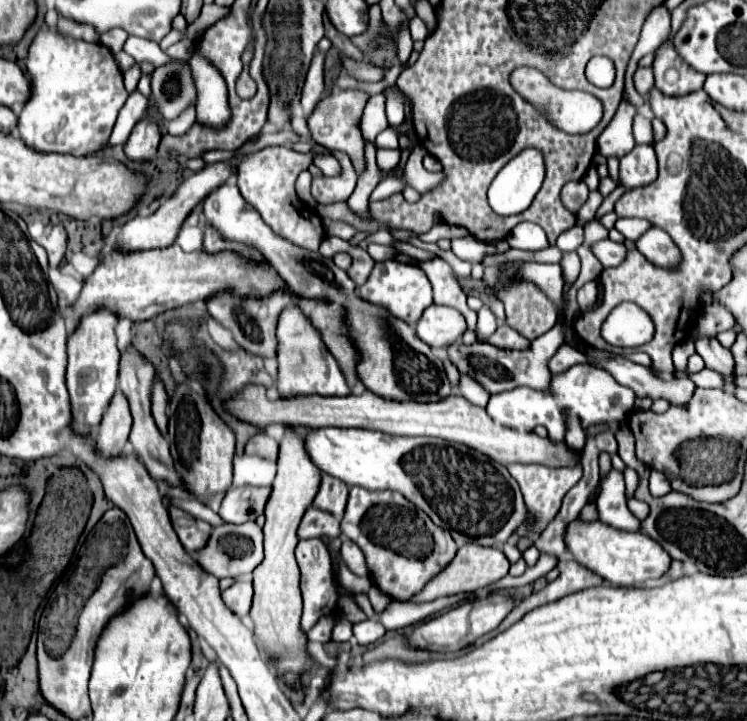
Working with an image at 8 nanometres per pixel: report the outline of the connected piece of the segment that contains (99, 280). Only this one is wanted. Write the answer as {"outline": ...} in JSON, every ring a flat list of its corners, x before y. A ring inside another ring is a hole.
{"outline":[[170,245,164,249,150,249,150,251,108,251,100,263,96,265,94,273,84,279,84,287,78,295,78,299,72,305,74,311,74,329,86,317,88,313,108,309,118,319,126,317,132,323,142,323,150,319,156,313,164,313,168,309,176,309,194,301,206,301,212,293,218,293,220,289,234,289,242,297,262,297,264,293,270,293,272,289,286,289,286,283,278,277,278,273,272,267,266,265,250,265,244,259,240,259,236,253,216,253,208,255,204,251,192,251,184,253,178,245]]}

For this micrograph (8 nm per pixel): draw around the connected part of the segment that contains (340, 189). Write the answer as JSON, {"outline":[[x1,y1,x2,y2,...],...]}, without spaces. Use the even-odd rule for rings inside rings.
{"outline":[[330,151,330,155,338,159,342,171,336,177,322,175,322,177,312,179,312,197,320,205,332,205,338,201,346,201,352,195,356,179,358,179,354,173,354,167,350,163,350,157,346,157,346,153]]}

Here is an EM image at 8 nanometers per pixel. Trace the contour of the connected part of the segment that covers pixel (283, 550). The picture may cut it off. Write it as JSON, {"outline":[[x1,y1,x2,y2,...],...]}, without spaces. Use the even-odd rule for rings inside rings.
{"outline":[[286,427,284,439,280,443,280,455,278,455,278,473,272,485,272,495,268,499,266,505,266,523,264,523,264,561,254,569,254,603,250,609,250,619,254,623,254,631,260,639,260,645,264,647,264,651,270,655,274,655,278,659,276,669,278,671,294,671,294,673,304,673,308,669,308,659,310,655,306,653,306,635,300,631,300,613,302,613,302,597,300,597,300,571,294,559,294,547,298,543,296,539,296,529,298,523,306,511,306,507,312,503,316,491,318,491,318,483,320,483,320,473,314,467,314,463,310,461,308,453,304,451,302,439,298,435,296,429]]}

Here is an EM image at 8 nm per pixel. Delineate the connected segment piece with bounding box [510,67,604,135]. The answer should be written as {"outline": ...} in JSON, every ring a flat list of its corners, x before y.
{"outline":[[520,67,512,73,512,85,518,93,522,93,522,97,526,97,530,103,534,103,542,113,546,113,552,123,556,127,560,127,562,131,570,133,570,135,586,135,590,133,602,119,602,103,586,93,586,91,564,91,564,89,558,89,554,87,542,73,538,73,536,69,530,69,530,67]]}

